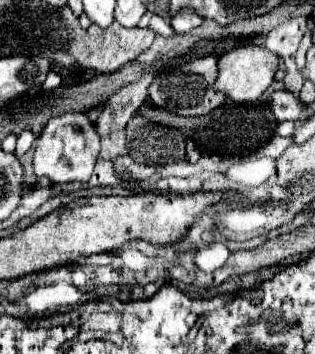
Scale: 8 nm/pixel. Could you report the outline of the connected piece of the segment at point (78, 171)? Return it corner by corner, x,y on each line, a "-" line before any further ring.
68,112
58,118
52,118
44,132
38,138
38,146
34,152
34,174
38,178
46,178
52,184
64,184
64,182
86,182
92,176
96,158
100,152
100,138
96,134
94,124
86,118
86,114

